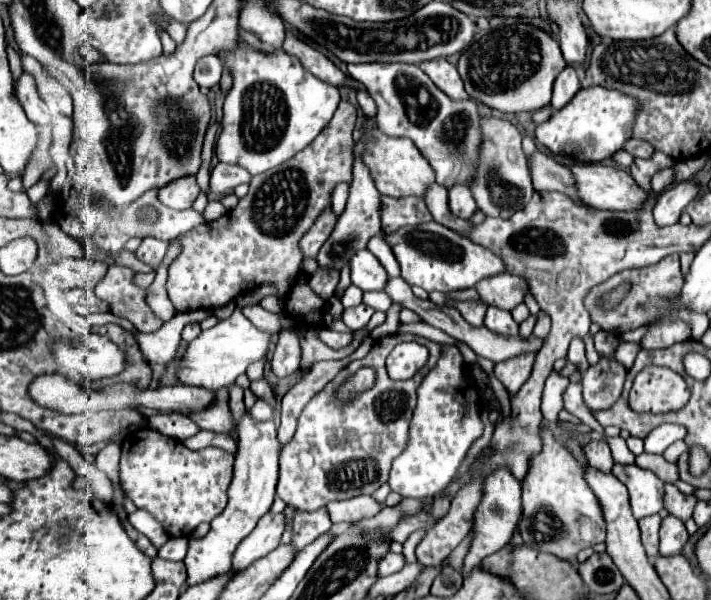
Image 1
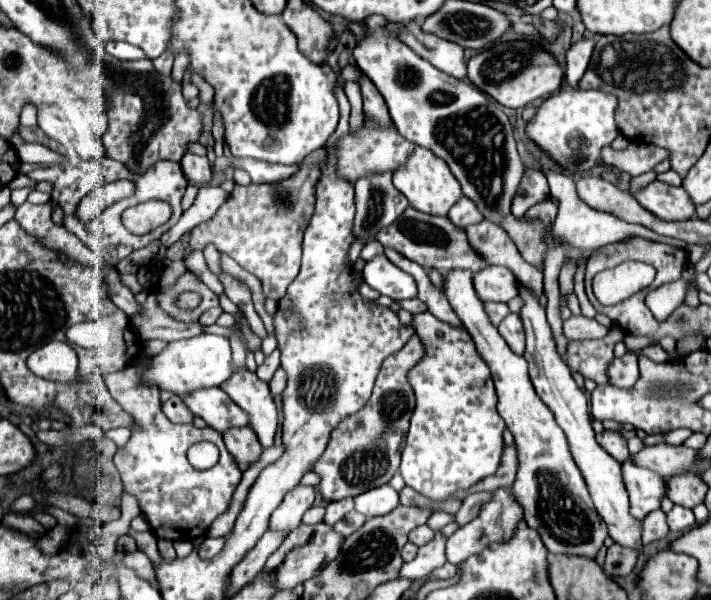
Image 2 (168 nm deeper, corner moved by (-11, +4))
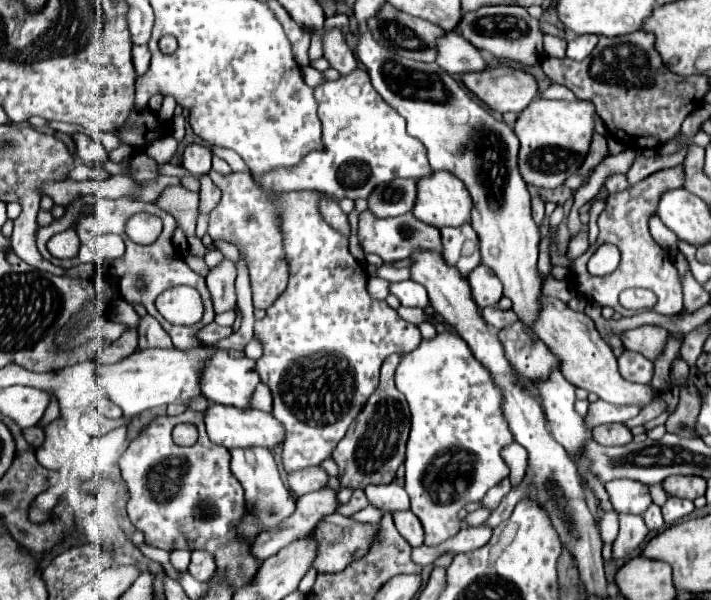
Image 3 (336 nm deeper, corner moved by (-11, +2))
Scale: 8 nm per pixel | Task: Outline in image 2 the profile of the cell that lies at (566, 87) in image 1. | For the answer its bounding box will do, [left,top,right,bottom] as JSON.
[565,38,595,88]

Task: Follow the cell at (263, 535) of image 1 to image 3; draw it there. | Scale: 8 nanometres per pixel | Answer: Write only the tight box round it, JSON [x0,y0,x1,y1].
[287,466,327,500]

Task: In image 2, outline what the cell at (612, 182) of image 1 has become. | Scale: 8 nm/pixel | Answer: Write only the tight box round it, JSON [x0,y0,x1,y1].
[637,180,695,222]

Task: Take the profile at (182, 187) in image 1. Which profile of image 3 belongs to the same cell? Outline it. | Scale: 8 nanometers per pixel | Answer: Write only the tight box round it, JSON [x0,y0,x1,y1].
[183,144,211,174]

